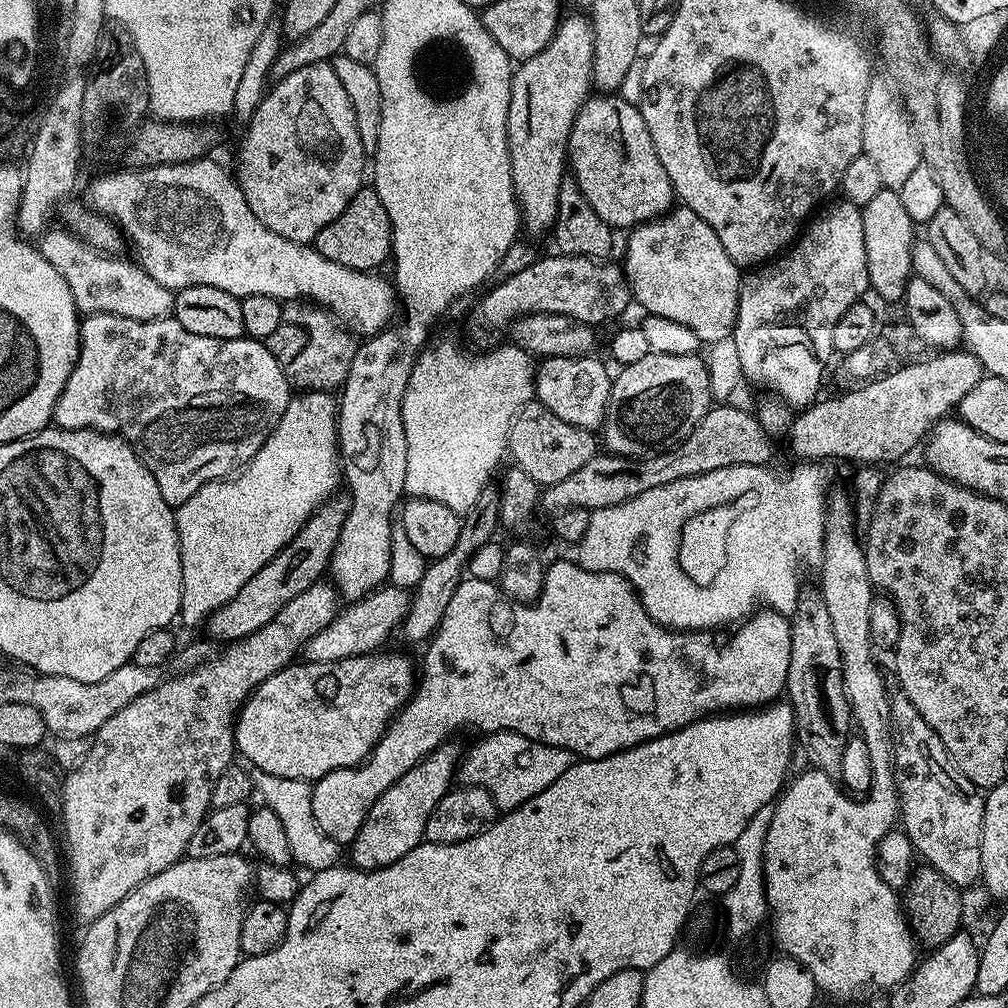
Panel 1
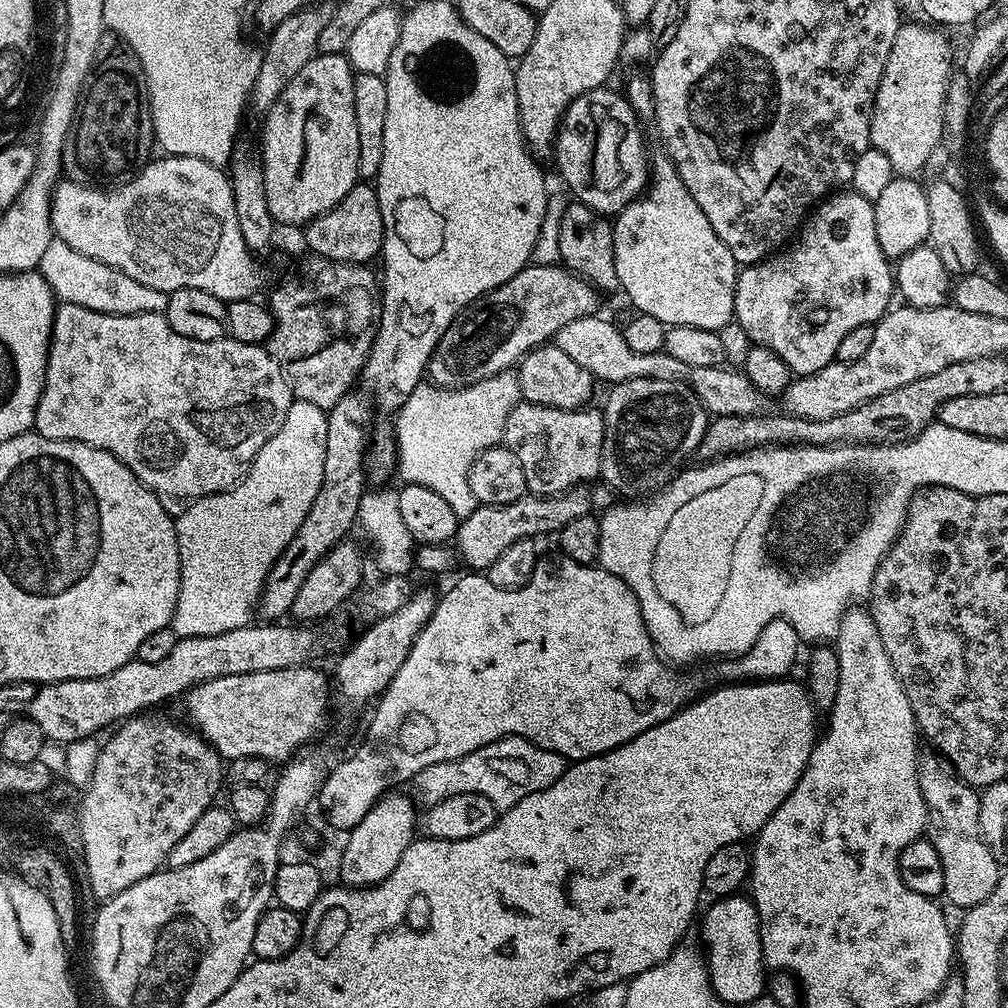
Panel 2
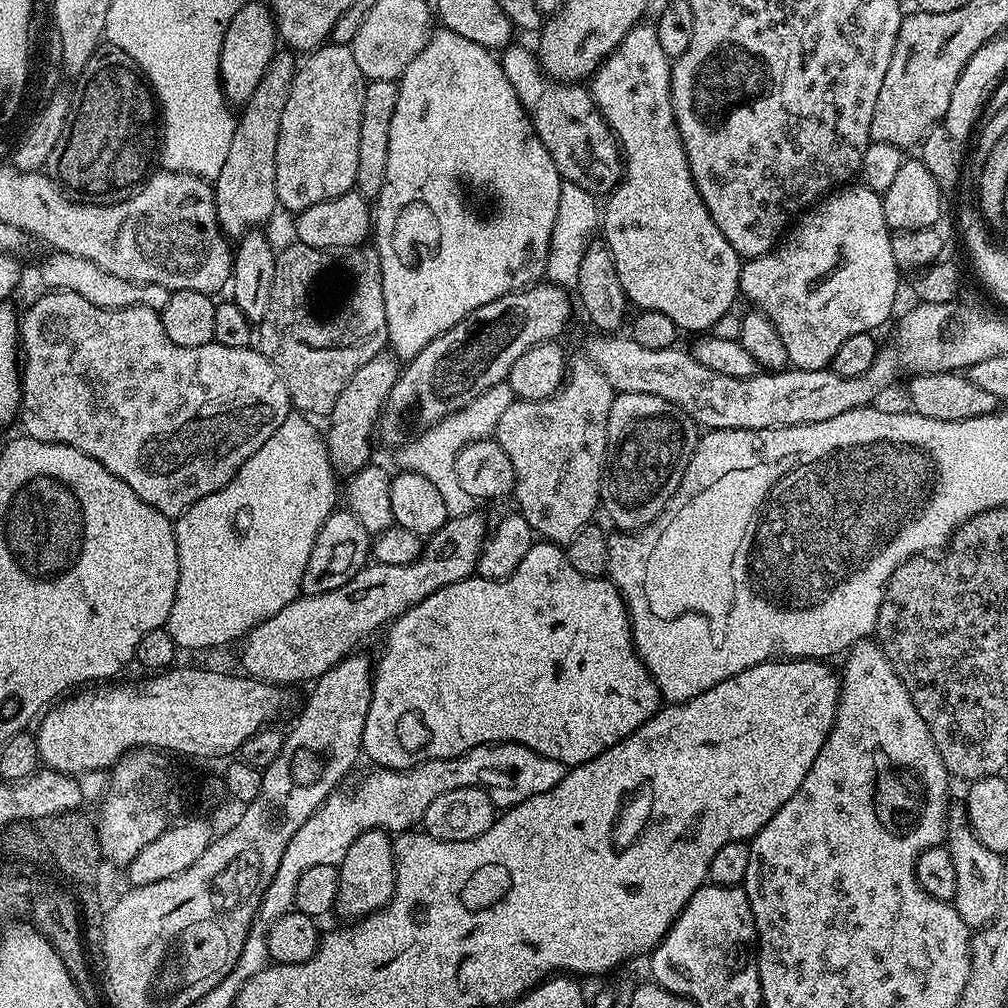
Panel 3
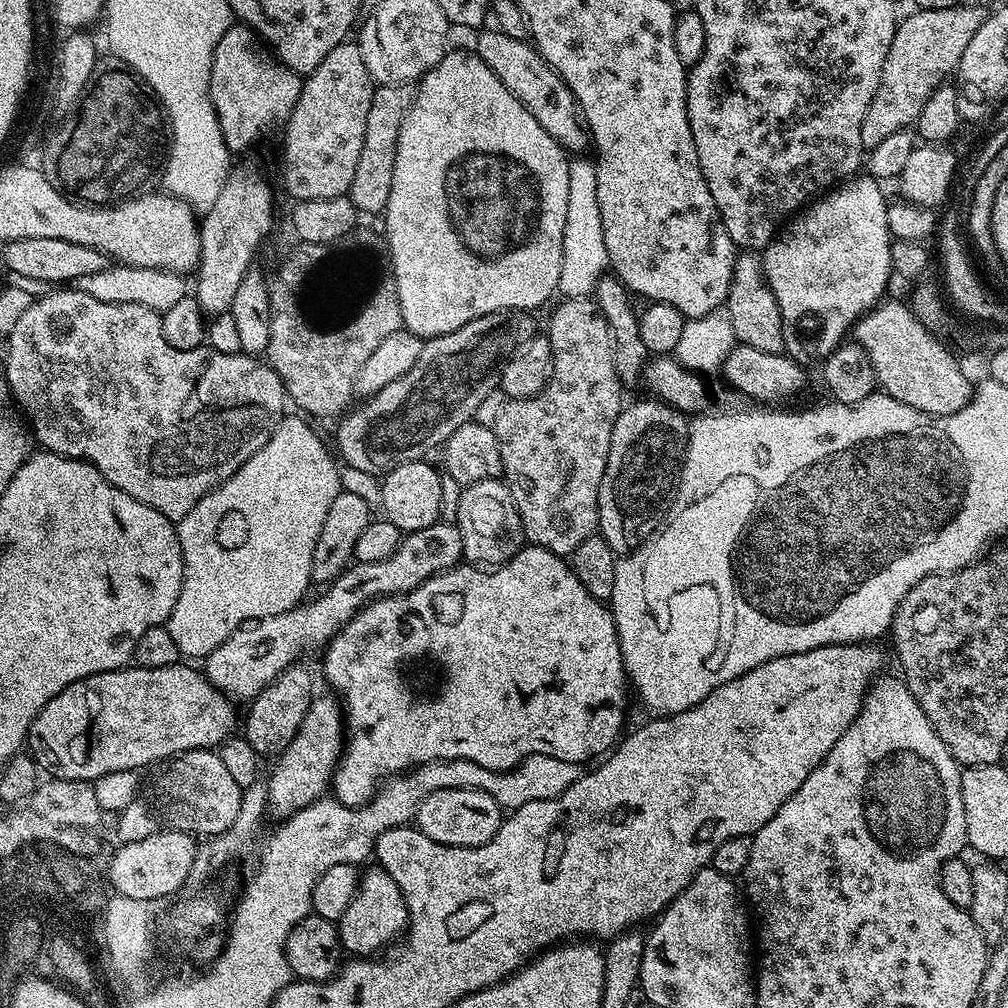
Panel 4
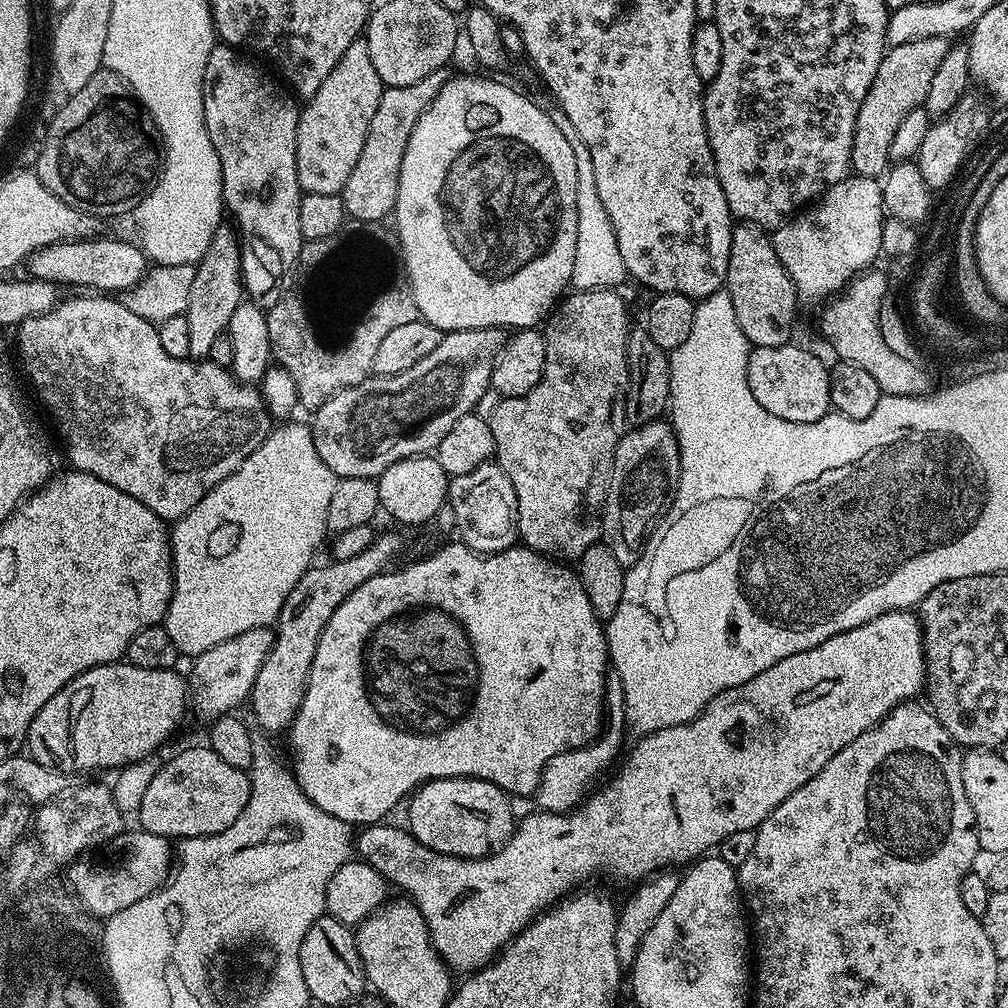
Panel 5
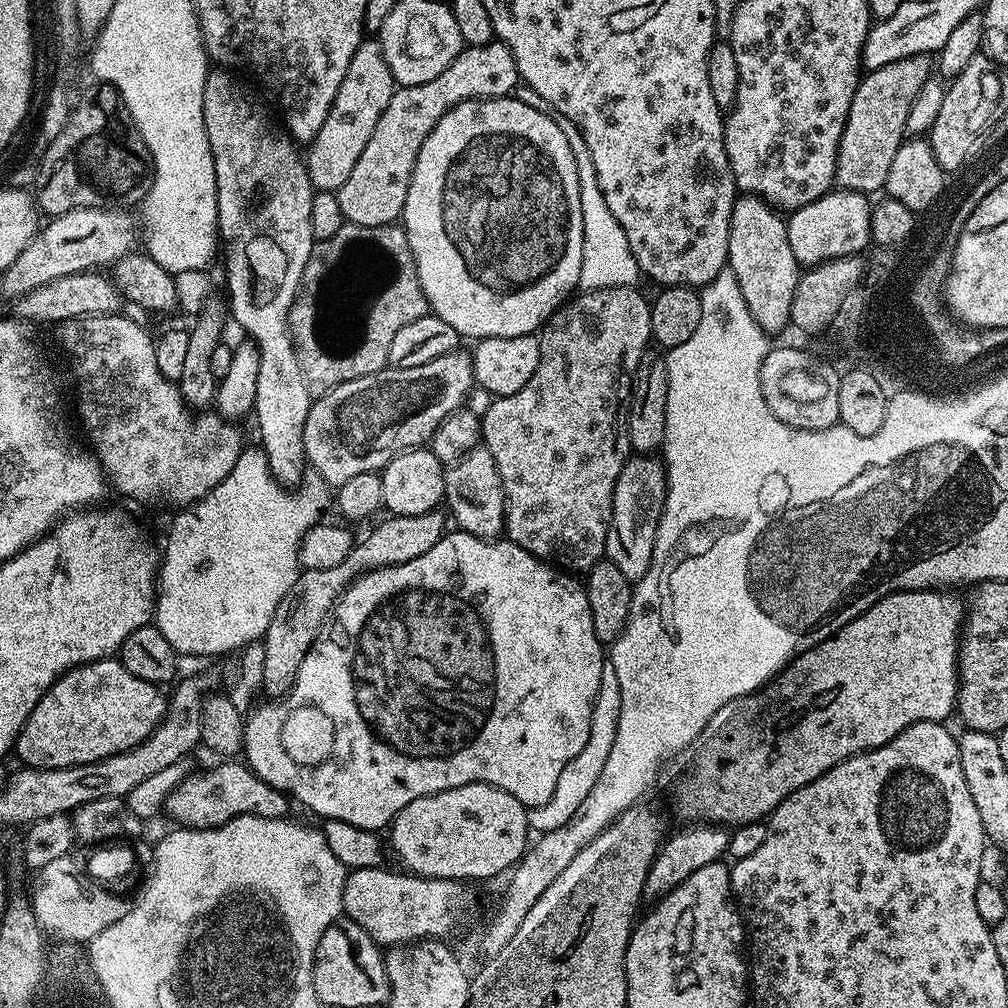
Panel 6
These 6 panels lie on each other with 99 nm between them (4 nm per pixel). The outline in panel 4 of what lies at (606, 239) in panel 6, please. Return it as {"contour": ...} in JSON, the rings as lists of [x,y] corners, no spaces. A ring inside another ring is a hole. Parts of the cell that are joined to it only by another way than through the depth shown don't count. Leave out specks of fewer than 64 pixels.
{"contour":[[[572,158],[568,161],[570,170],[570,191],[566,201],[566,230],[562,234],[562,272],[558,274],[558,292],[561,297],[588,298],[596,291],[596,283],[609,271],[606,254],[606,238],[602,230],[602,210],[598,210],[598,178],[596,166],[591,159]]]}

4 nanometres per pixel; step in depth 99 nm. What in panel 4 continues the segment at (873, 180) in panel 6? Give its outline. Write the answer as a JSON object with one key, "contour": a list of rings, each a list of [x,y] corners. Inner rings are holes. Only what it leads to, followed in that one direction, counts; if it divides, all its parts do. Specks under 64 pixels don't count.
{"contour":[[[971,6],[926,8],[913,13],[905,20],[903,17],[896,25],[894,42],[890,42],[890,54],[886,54],[886,66],[882,66],[882,82],[878,82],[878,90],[866,110],[866,118],[862,118],[862,146],[866,150],[878,146],[878,142],[883,142],[889,134],[898,134],[915,125],[918,114],[922,114],[922,106],[926,106],[926,98],[930,98],[938,85],[955,73],[962,54],[966,54],[966,46],[970,46],[970,38],[974,38],[986,15],[985,9]]]}

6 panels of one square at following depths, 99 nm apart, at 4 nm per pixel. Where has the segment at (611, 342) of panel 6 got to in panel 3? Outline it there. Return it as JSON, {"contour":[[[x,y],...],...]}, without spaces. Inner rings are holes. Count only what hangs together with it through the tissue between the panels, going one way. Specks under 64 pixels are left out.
{"contour":[[[587,355],[571,357],[566,379],[556,393],[547,396],[544,400],[521,400],[513,399],[510,406],[506,406],[506,410],[502,414],[502,418],[498,418],[498,426],[494,433],[494,439],[500,443],[502,450],[506,450],[506,454],[510,458],[510,462],[514,466],[514,474],[516,475],[516,487],[514,489],[514,501],[518,507],[519,515],[526,518],[526,522],[531,526],[533,533],[537,537],[543,538],[548,542],[566,542],[570,538],[574,538],[574,534],[578,534],[578,530],[582,530],[582,526],[589,523],[593,519],[592,516],[601,507],[600,503],[600,479],[604,477],[604,462],[608,455],[608,419],[610,418],[610,406],[612,405],[612,397],[614,393],[610,382],[606,382],[606,378],[602,374],[602,370],[598,370],[598,366],[594,366],[594,362],[588,360]]]}

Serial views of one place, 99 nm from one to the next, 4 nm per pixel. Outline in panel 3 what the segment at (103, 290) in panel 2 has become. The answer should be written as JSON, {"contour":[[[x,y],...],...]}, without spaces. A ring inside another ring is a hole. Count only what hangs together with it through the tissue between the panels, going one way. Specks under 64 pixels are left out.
{"contour":[[[53,251],[52,256],[48,256],[40,264],[40,280],[45,285],[45,289],[53,292],[73,292],[82,294],[86,302],[94,302],[94,306],[99,308],[133,308],[142,306],[143,308],[155,308],[157,310],[166,306],[170,295],[167,288],[154,286],[153,284],[140,284],[136,280],[118,278],[118,274],[110,274],[102,270],[94,262],[86,258],[78,258],[74,254]]]}

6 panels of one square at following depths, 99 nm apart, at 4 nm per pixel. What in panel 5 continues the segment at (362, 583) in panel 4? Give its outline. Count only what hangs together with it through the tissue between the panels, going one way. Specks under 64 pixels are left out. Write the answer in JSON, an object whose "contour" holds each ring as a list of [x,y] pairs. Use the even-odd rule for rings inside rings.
{"contour":[[[271,627],[246,630],[242,634],[234,634],[234,638],[226,638],[226,642],[218,642],[218,646],[210,646],[201,656],[191,661],[192,673],[187,673],[186,683],[190,697],[190,708],[193,713],[200,712],[205,722],[217,716],[232,714],[240,703],[247,701],[252,694],[254,678],[258,678],[258,670],[262,670],[262,662],[266,662],[268,651],[272,648],[274,632]]]}

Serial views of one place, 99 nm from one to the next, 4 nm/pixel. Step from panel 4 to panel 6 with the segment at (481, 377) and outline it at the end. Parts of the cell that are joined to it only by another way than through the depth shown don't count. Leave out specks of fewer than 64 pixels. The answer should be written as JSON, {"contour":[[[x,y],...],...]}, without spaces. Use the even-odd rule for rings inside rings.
{"contour":[[[464,350],[447,352],[434,358],[434,362],[426,362],[422,366],[389,366],[350,382],[335,384],[313,399],[310,414],[306,414],[304,455],[307,463],[320,471],[319,479],[328,486],[342,485],[354,478],[354,474],[380,472],[398,453],[427,445],[440,423],[467,401],[473,387],[472,357]]]}

